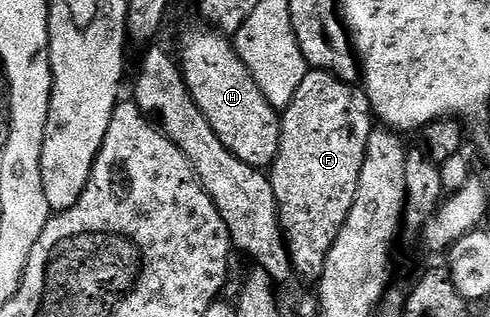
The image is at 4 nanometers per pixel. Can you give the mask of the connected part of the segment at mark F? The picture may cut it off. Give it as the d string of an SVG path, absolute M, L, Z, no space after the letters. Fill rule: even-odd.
M310 70L303 78L295 98L287 101L286 112L280 113L281 137L279 154L274 158L268 173L275 190L277 213L281 219L281 235L289 249L294 273L305 280L320 281L327 254L355 202L355 190L359 186L359 174L363 170L369 136L375 127L375 117L365 97L364 87L348 84L329 72Z

